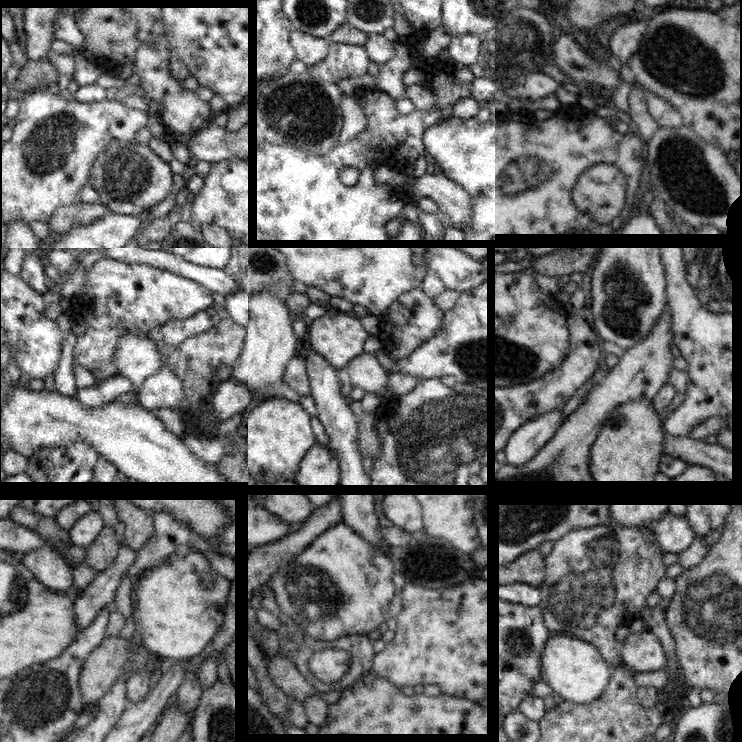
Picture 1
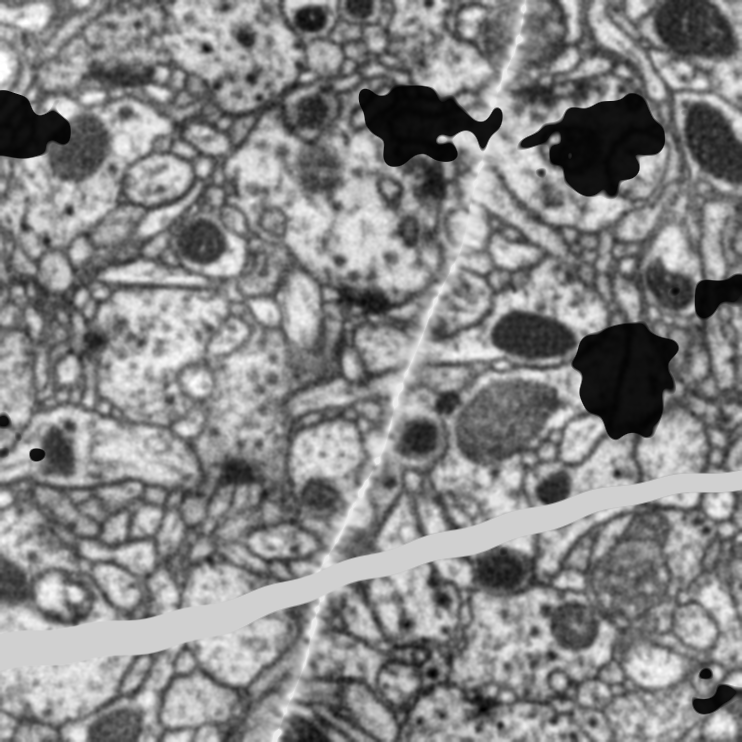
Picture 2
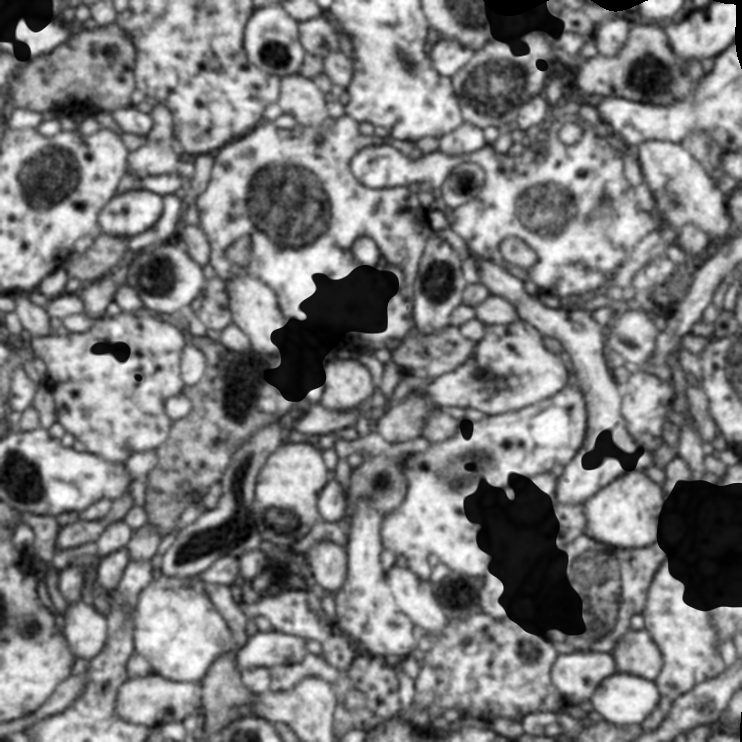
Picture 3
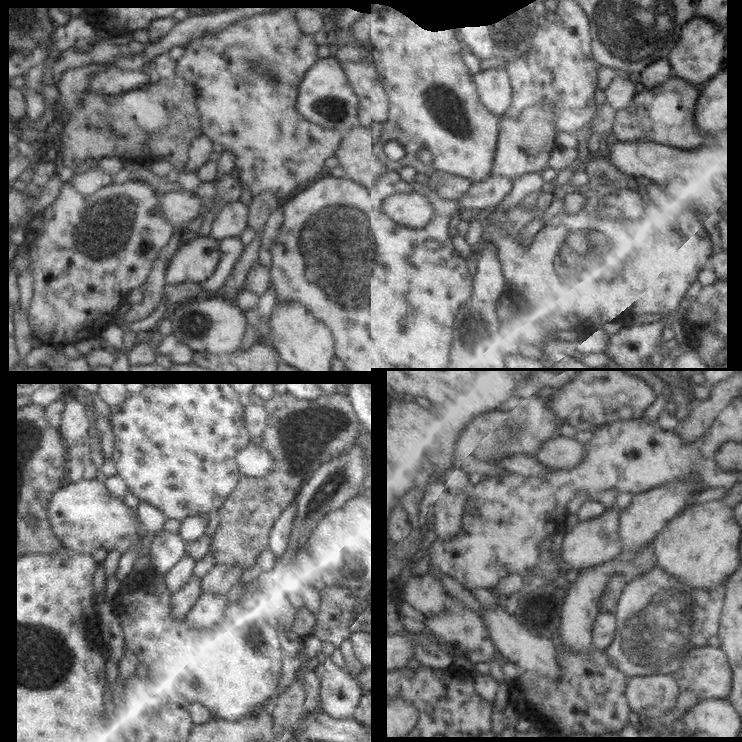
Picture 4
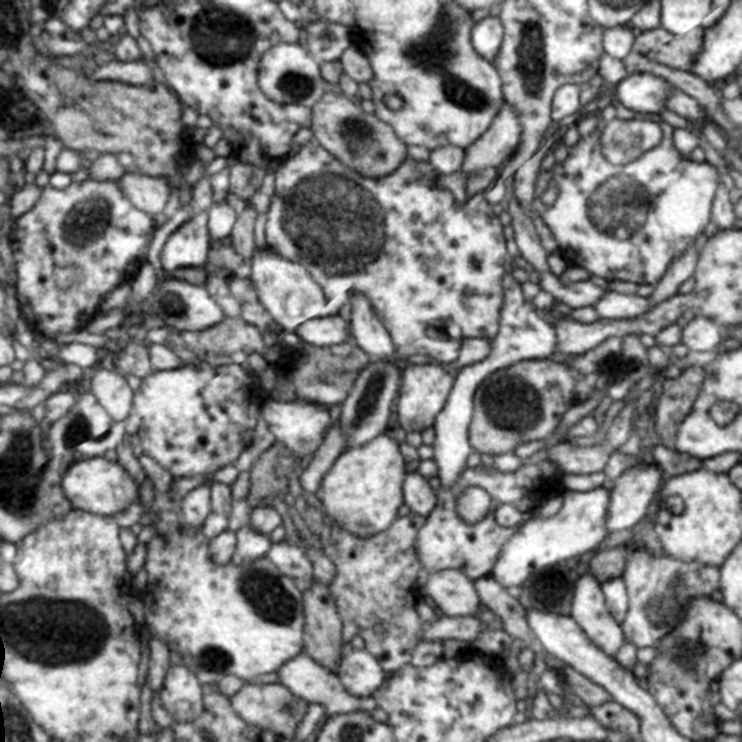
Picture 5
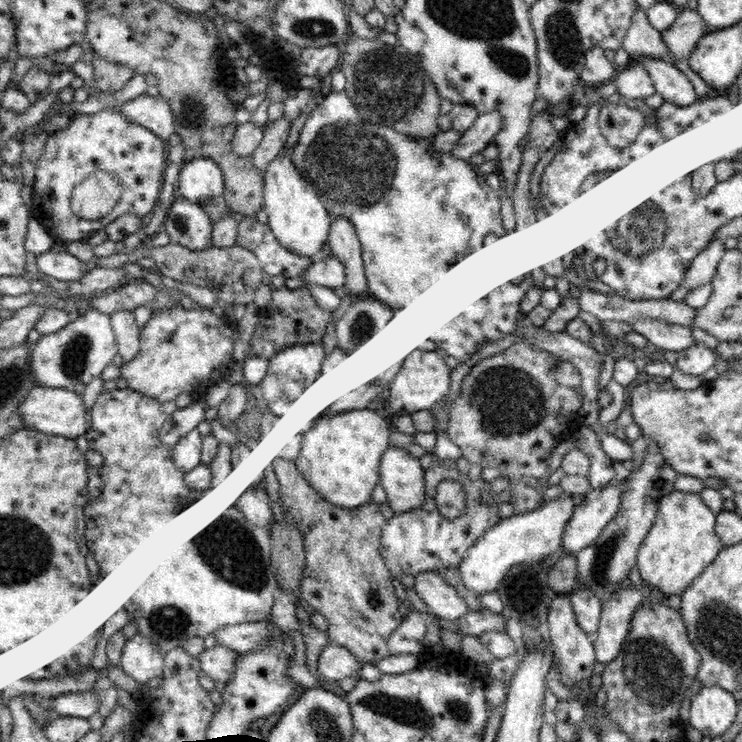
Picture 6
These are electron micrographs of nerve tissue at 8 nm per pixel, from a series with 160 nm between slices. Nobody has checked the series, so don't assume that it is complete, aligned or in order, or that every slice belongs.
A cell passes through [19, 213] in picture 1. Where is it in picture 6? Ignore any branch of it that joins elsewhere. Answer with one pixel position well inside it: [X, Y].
[109, 141]

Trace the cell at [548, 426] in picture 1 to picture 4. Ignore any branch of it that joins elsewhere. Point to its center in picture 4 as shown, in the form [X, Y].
[593, 542]

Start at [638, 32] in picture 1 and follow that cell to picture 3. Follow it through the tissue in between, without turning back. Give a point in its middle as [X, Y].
[609, 38]

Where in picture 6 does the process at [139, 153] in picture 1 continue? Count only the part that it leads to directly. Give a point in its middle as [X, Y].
[200, 181]

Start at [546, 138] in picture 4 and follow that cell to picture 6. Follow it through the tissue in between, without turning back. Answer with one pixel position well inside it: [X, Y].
[486, 126]

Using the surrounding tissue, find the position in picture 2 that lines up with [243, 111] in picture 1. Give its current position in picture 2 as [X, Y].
[262, 104]

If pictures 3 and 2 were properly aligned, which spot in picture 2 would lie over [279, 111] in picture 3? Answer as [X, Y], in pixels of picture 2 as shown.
[308, 77]

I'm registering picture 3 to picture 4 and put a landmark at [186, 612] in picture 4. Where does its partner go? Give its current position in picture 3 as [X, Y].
[126, 561]

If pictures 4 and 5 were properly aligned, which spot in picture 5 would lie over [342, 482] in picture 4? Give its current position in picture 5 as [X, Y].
[363, 429]

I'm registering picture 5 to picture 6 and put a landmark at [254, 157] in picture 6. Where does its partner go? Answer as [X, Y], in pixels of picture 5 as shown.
[233, 226]

